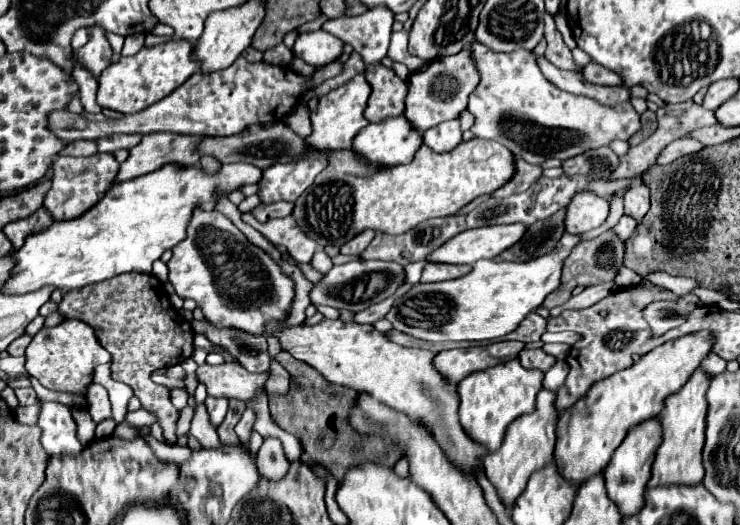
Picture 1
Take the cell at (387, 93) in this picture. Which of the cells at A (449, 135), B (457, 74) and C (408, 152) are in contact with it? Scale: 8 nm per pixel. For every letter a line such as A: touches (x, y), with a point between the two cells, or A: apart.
A: apart
B: touches (405, 97)
C: touches (386, 118)

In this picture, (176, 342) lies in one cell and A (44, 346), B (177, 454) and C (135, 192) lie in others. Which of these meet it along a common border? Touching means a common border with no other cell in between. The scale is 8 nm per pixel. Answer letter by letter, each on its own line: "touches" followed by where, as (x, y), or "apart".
A: touches (94, 333)
B: touches (169, 444)
C: touches (108, 278)

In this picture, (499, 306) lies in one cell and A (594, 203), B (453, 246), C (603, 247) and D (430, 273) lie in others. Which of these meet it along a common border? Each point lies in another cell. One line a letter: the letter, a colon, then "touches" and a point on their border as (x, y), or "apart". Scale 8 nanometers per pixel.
A: touches (572, 234)
B: touches (483, 258)
C: touches (561, 272)
D: touches (447, 280)

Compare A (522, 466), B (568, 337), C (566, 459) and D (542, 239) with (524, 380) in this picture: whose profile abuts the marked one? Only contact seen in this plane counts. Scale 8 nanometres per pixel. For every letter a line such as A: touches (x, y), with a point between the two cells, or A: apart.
A: touches (517, 418)
B: apart
C: apart
D: apart

